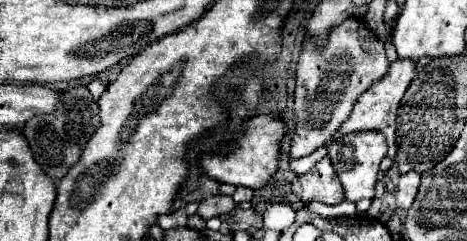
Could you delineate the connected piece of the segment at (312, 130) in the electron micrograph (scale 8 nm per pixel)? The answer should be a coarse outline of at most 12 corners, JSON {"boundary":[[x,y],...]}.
{"boundary":[[350,17],[304,45],[290,157],[322,147],[372,83],[384,43]]}

